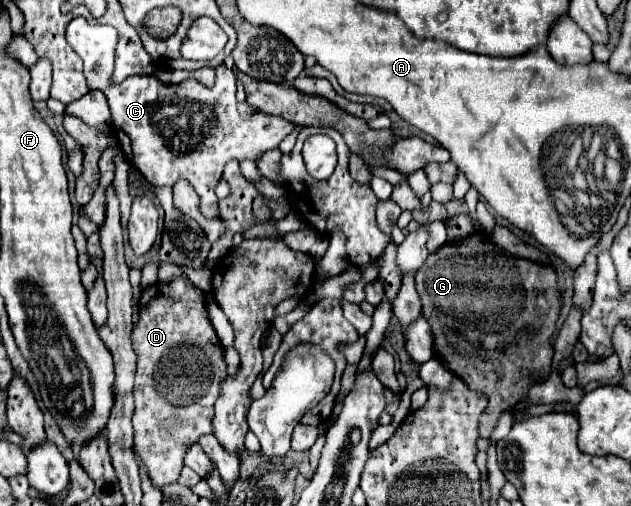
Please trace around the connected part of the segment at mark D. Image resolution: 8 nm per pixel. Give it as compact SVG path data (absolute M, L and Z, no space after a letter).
M183 277L173 281L157 281L143 289L139 299L139 321L133 329L133 349L137 353L135 373L135 453L149 469L149 477L155 487L175 483L183 469L183 457L199 437L213 433L213 405L219 397L219 383L225 377L223 345L209 321L207 299L199 287Z

